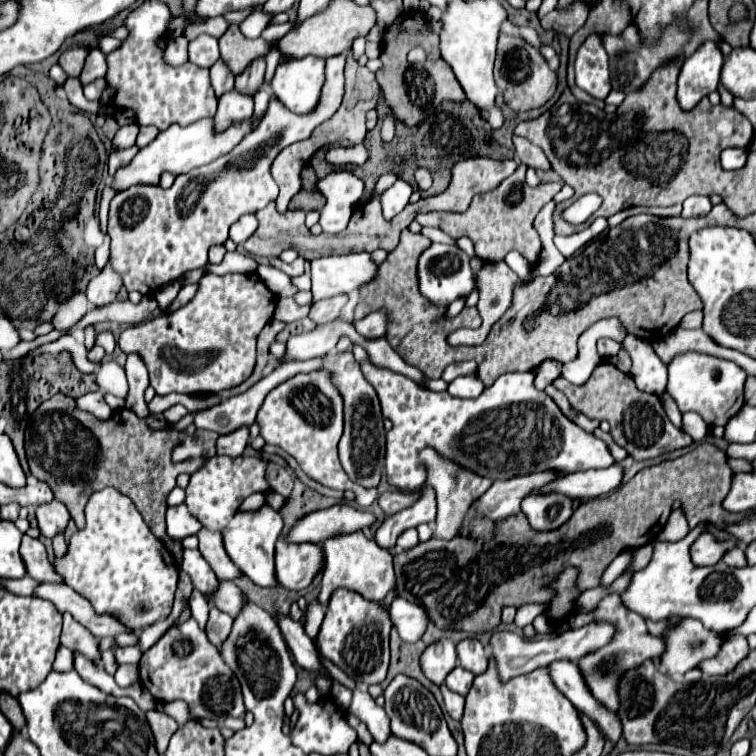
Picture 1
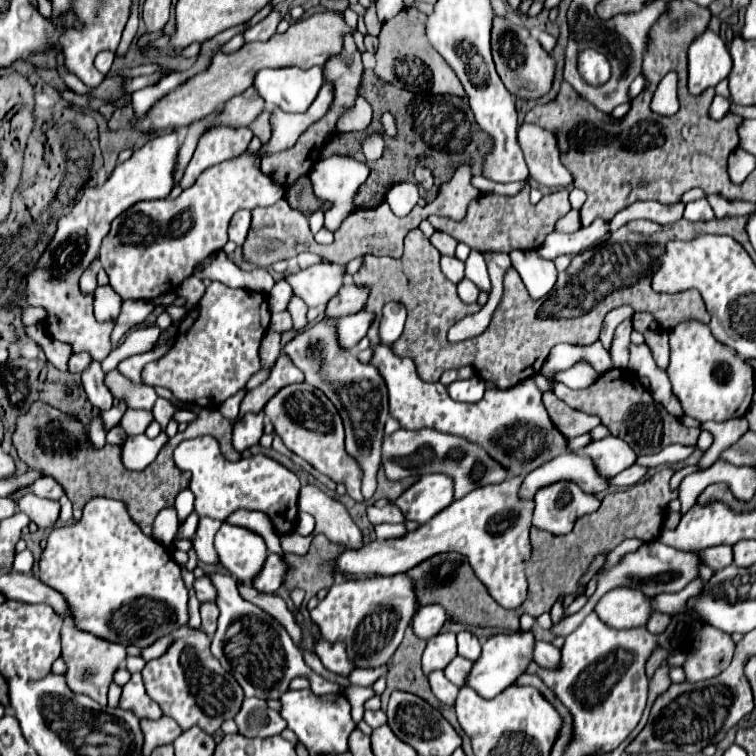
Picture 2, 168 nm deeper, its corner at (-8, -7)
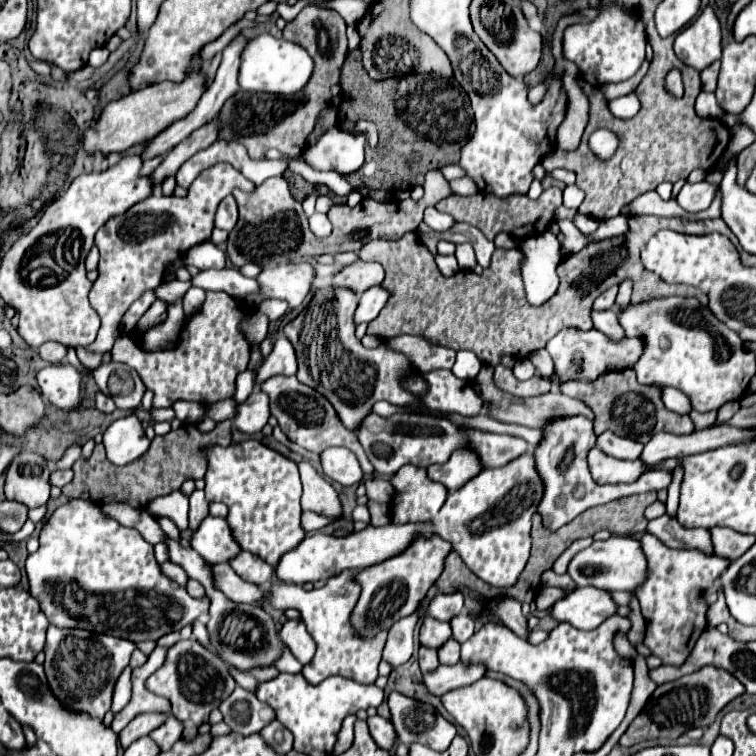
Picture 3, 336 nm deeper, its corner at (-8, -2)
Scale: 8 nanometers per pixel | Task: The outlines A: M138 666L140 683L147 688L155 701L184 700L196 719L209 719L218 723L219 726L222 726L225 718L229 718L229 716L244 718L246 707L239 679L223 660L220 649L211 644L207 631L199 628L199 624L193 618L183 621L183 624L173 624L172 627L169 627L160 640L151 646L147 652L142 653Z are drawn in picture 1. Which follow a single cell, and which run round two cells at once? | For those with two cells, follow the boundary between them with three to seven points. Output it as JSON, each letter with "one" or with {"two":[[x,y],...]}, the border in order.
{"A":"one"}

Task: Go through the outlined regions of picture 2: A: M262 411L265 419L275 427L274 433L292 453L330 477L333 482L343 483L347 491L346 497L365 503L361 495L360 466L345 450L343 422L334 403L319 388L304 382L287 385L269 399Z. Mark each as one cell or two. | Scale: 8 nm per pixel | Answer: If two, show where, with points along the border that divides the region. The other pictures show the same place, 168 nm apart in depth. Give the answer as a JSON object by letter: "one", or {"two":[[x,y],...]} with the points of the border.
{"A":"one"}

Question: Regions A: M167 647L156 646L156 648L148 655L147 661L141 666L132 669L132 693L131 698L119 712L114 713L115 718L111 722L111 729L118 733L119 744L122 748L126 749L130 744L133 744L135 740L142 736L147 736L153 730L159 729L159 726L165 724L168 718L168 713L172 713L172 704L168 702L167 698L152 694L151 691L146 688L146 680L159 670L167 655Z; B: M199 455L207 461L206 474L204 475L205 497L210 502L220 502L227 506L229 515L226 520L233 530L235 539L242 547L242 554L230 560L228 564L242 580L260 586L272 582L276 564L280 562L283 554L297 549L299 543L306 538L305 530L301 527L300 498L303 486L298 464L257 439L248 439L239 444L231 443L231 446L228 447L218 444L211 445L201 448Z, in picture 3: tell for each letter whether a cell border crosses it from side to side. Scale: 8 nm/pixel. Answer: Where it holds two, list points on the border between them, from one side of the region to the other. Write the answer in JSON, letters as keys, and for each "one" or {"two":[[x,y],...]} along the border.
{"A":{"two":[[167,714],[164,712],[139,713],[118,733]]},"B":{"two":[[242,551],[251,551],[257,556],[262,557],[274,568]]}}

